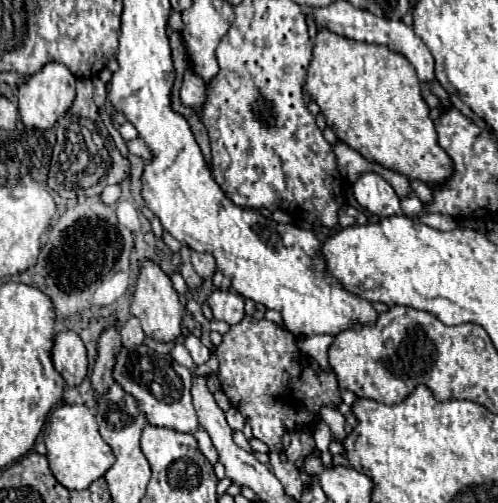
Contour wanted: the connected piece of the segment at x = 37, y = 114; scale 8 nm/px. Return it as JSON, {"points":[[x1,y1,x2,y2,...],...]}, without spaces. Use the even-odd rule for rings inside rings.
{"points":[[48,63,36,75,28,77,28,81,18,91,18,113,26,127,34,129,50,129,74,103,76,97,76,77,62,63]]}

